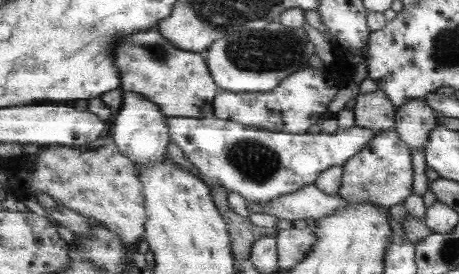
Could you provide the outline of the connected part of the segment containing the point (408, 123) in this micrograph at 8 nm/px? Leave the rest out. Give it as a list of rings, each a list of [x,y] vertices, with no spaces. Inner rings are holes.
[[[412,100],[398,109],[397,130],[401,138],[414,150],[426,150],[432,139],[432,133],[439,126],[436,110],[423,100]]]

